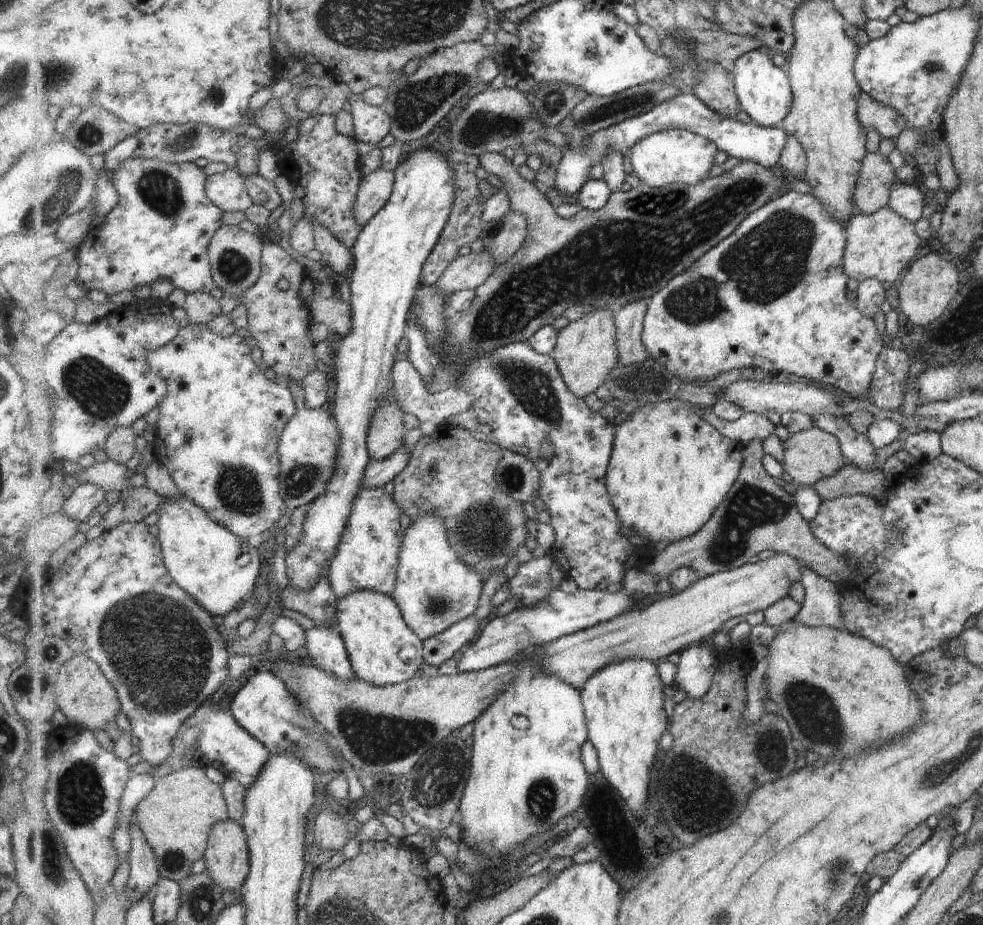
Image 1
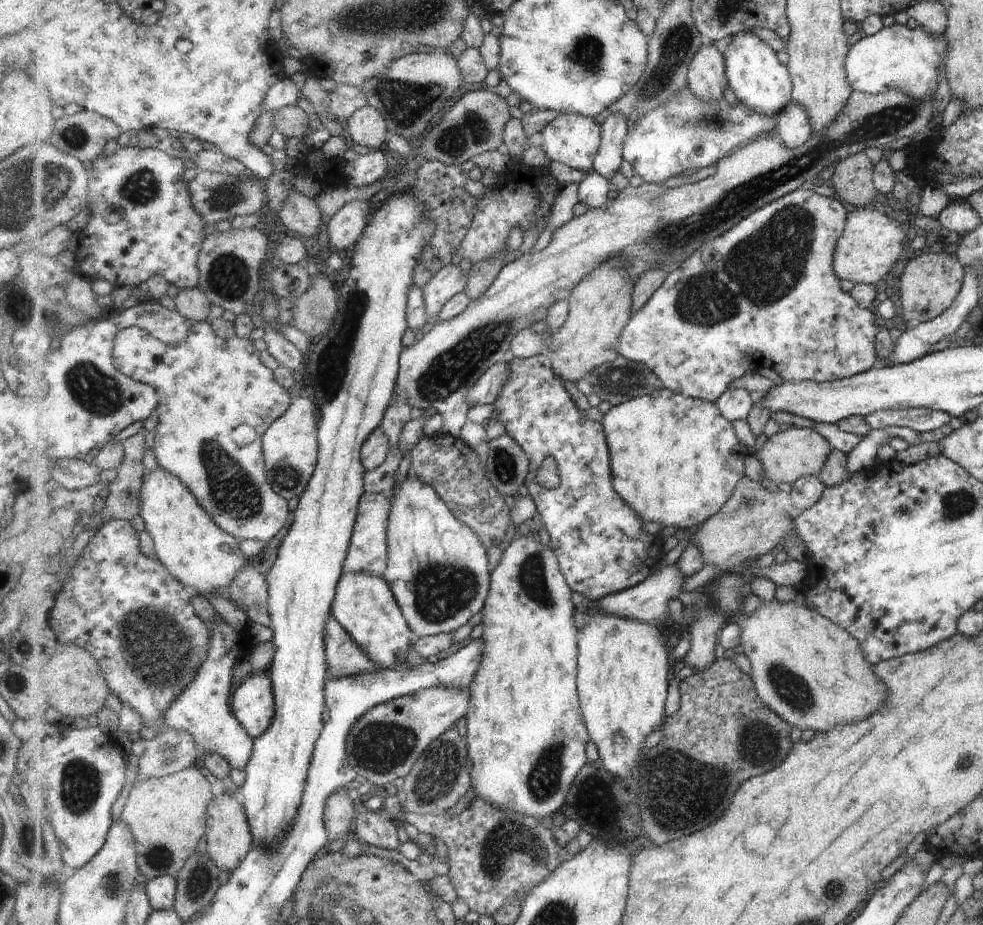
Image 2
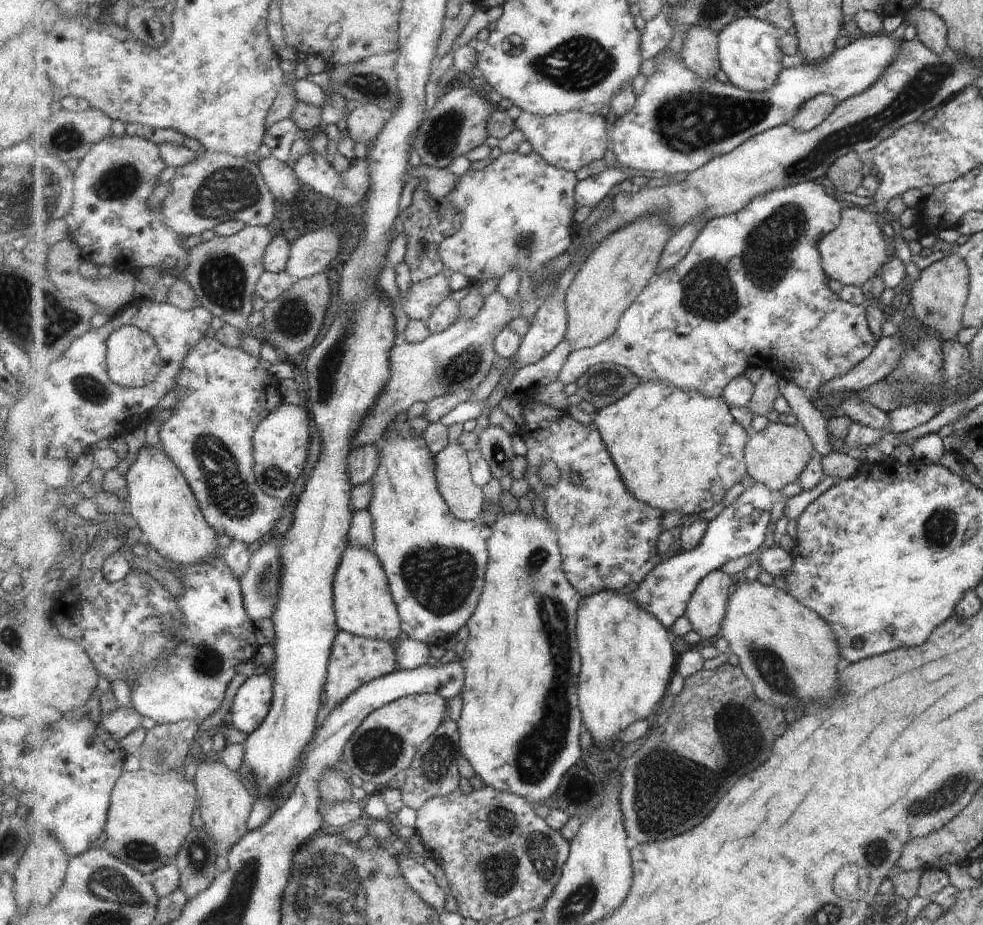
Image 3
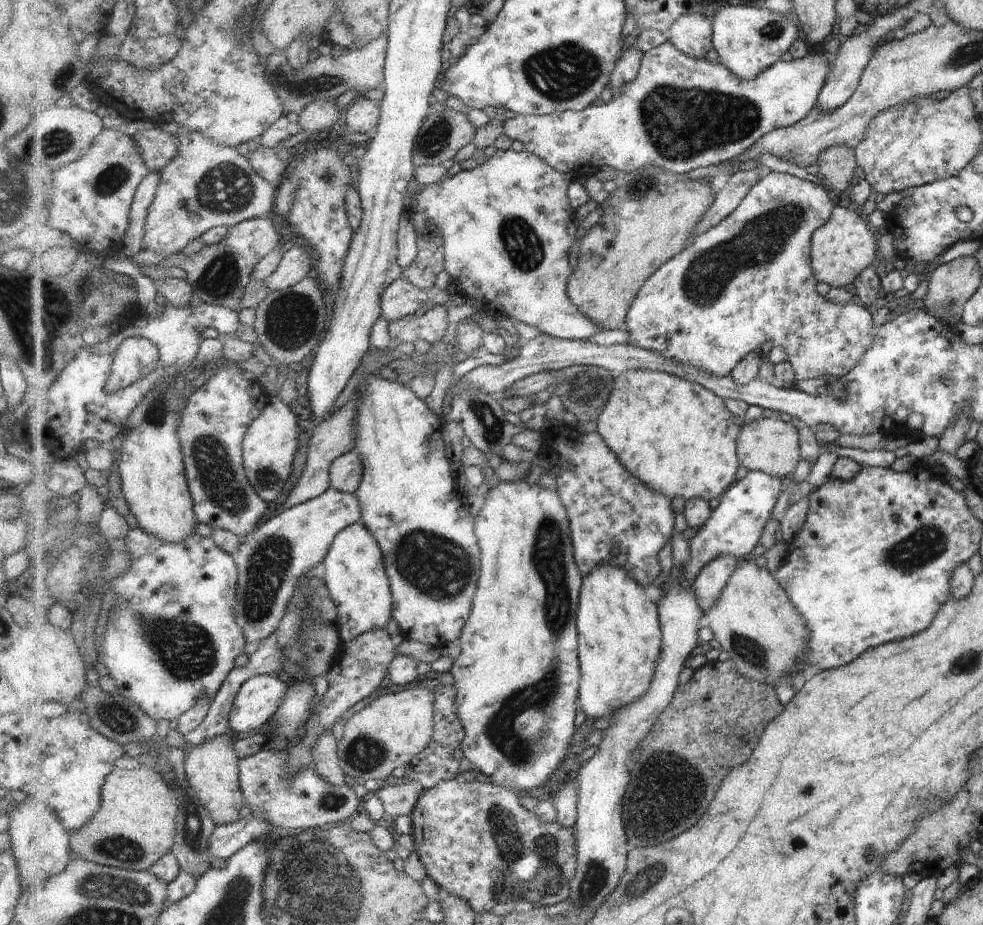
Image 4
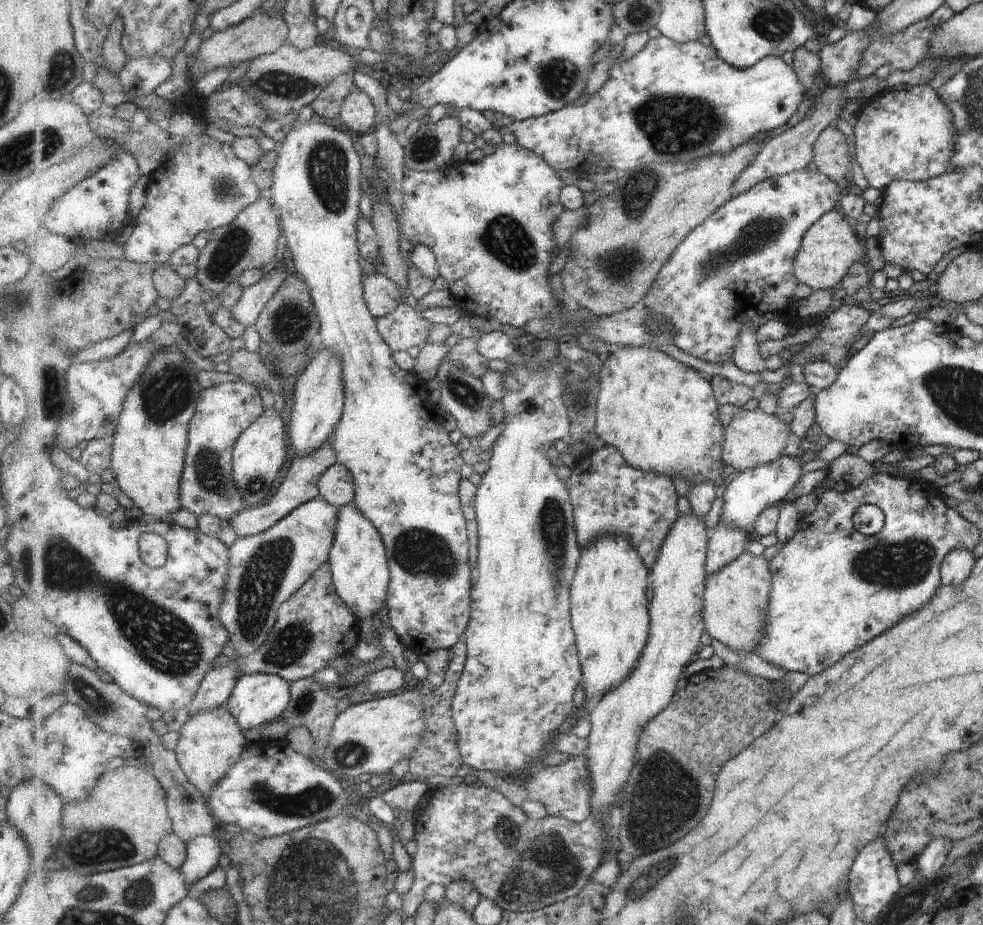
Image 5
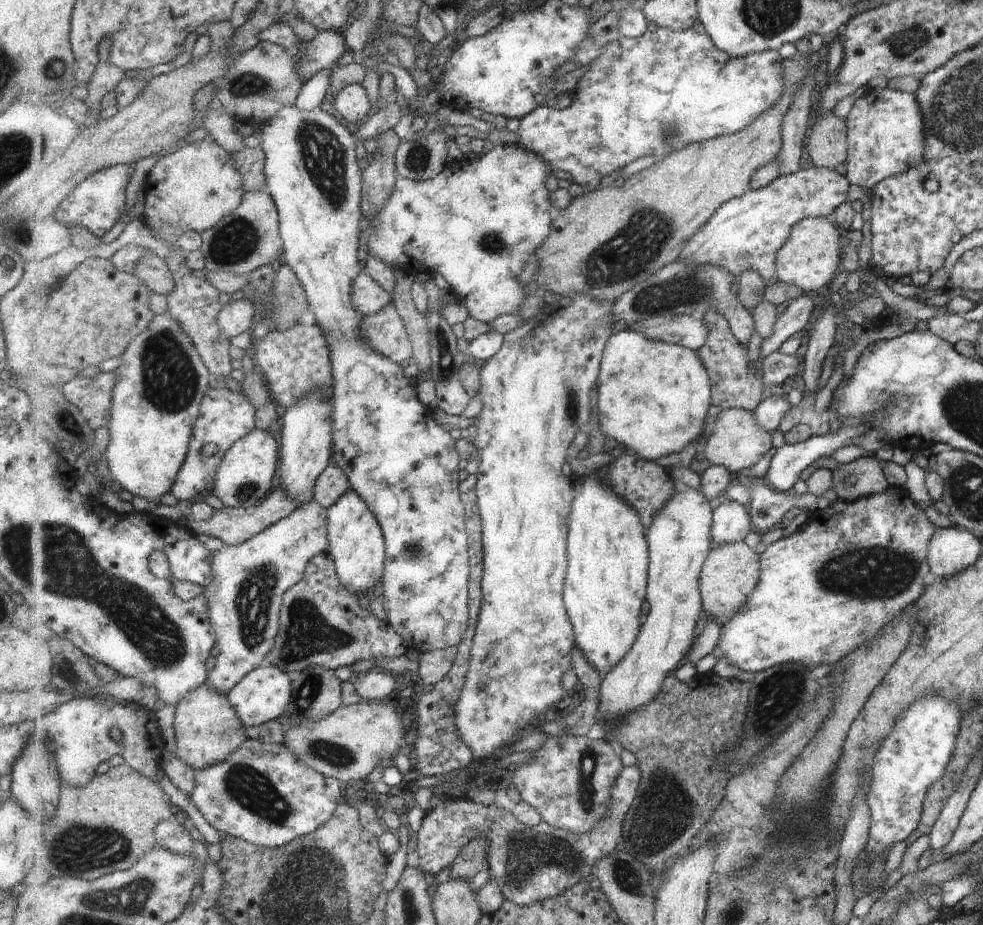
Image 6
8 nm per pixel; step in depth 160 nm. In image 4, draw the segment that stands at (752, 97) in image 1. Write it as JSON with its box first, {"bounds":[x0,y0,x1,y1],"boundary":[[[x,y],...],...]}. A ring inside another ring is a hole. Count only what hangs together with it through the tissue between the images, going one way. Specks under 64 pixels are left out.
{"bounds":[712,7,803,80],"boundary":[[[723,7],[712,20],[714,50],[731,72],[743,80],[755,80],[764,70],[781,60],[781,54],[803,38],[801,28],[794,16],[785,16],[775,11],[757,7]]]}

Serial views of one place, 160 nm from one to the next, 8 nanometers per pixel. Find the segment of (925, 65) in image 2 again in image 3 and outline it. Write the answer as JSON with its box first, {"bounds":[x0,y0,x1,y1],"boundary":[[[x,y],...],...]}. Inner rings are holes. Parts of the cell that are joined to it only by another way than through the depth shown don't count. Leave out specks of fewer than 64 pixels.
{"bounds":[515,32,901,175],"boundary":[[[885,32],[859,37],[843,48],[835,49],[823,62],[801,62],[793,68],[785,69],[777,84],[764,93],[747,92],[731,82],[723,84],[715,78],[702,79],[685,65],[683,58],[661,50],[655,57],[658,71],[647,79],[636,105],[624,117],[603,117],[581,111],[540,117],[522,112],[515,120],[515,128],[526,134],[533,152],[539,153],[547,162],[563,170],[577,172],[579,168],[603,158],[605,152],[611,150],[622,167],[636,173],[648,170],[657,175],[676,175],[677,172],[688,175],[703,168],[714,158],[732,153],[755,135],[773,127],[787,125],[794,120],[802,104],[813,97],[831,96],[842,101],[867,90],[897,56],[899,42],[901,40],[896,41],[891,34]]]}

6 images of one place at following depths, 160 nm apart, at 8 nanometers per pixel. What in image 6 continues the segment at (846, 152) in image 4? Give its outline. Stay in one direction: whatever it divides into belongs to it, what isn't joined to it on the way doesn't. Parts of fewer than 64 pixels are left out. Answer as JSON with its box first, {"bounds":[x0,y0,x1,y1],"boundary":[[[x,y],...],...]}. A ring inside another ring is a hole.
{"bounds":[805,113,845,171],"boundary":[[[832,113],[816,118],[805,144],[815,166],[833,171],[837,164],[845,162],[845,125],[845,120]]]}

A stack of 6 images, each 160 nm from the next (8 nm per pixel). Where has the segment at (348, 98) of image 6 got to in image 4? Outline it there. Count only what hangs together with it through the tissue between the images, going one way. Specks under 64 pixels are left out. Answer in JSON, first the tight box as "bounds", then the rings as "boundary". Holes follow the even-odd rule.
{"bounds":[345,97,381,136],"boundary":[[[359,97],[345,110],[349,131],[375,136],[380,124],[381,110],[369,99]]]}

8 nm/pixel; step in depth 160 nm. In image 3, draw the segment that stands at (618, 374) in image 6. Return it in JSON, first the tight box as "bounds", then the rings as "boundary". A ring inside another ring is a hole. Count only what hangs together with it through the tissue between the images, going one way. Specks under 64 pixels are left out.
{"bounds":[592,380,750,517],"boundary":[[[647,380],[647,382],[642,382],[637,388],[634,388],[625,398],[599,410],[592,417],[592,421],[598,426],[603,440],[606,442],[607,448],[610,450],[611,456],[614,458],[615,464],[622,474],[622,479],[626,482],[631,494],[663,512],[681,512],[683,517],[698,515],[699,512],[707,512],[713,506],[721,504],[723,498],[727,496],[727,492],[733,486],[737,486],[747,476],[747,473],[749,474],[746,463],[746,446],[750,441],[750,433],[733,418],[731,408],[723,397],[709,398],[702,395],[698,390],[684,391],[679,387],[674,387],[661,381]]]}

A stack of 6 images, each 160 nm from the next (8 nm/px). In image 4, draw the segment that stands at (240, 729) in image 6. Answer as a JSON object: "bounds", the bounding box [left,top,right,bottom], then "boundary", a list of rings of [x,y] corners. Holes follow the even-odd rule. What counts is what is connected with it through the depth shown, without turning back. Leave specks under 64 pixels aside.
{"bounds":[186,732,246,826],"boundary":[[[229,732],[187,750],[186,773],[190,788],[195,790],[217,826],[234,823],[241,816],[241,810],[246,803],[240,785],[241,759],[237,758],[233,750],[234,742]]]}

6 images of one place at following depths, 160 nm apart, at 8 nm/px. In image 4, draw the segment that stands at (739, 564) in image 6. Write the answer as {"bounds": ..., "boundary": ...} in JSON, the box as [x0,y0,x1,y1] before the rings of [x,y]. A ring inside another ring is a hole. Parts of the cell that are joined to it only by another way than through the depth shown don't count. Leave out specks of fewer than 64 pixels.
{"bounds":[706,559,811,685],"boundary":[[[748,559],[742,560],[740,565],[736,568],[733,576],[730,578],[728,585],[723,589],[721,598],[717,600],[717,604],[706,614],[707,626],[713,632],[714,638],[719,642],[722,650],[729,654],[729,658],[738,666],[739,672],[751,680],[763,683],[764,685],[777,684],[781,678],[791,678],[791,672],[803,672],[806,668],[811,667],[808,663],[808,651],[810,650],[810,630],[807,626],[805,617],[796,609],[795,603],[791,600],[787,591],[779,584],[778,579],[771,574],[766,568],[759,568],[754,561]]]}

